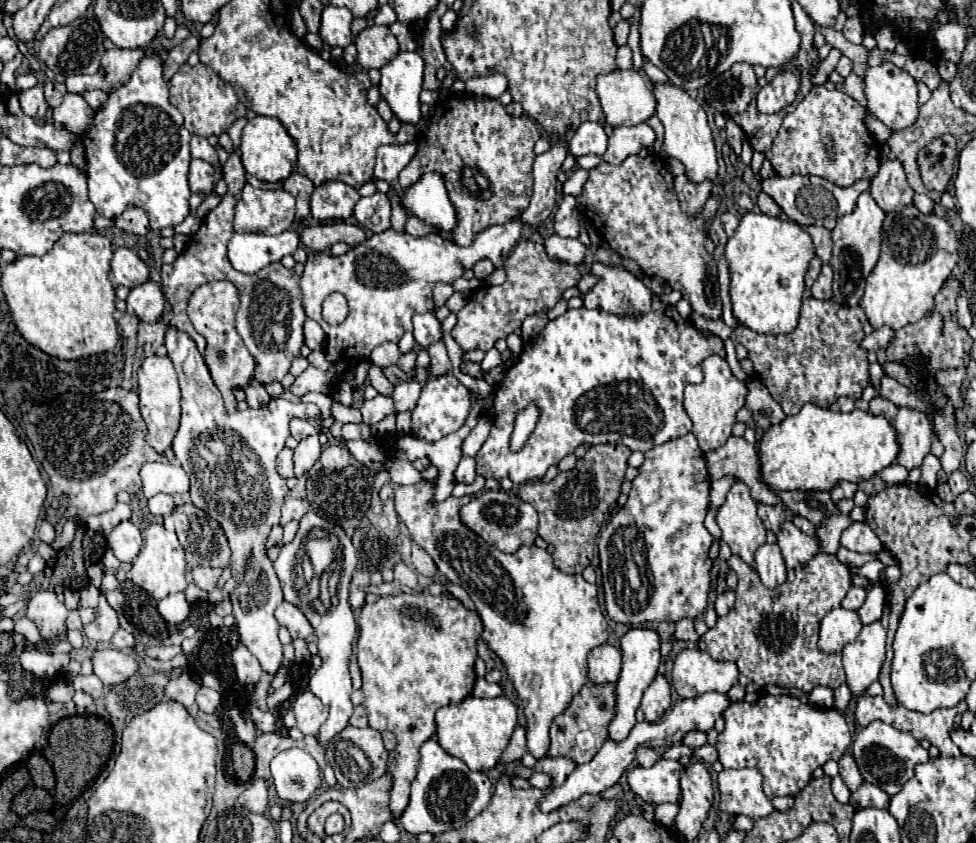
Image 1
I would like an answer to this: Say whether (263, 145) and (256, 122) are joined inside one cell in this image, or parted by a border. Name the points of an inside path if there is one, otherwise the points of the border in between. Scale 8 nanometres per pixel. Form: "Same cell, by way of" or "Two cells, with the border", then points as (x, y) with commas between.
Same cell, by way of (263, 132)

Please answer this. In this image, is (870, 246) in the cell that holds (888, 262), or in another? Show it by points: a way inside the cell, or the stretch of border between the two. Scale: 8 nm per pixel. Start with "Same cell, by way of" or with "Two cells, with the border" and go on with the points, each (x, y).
Two cells, with the border (859, 306), (864, 295), (867, 277), (875, 268), (880, 257), (882, 224), (886, 214)

